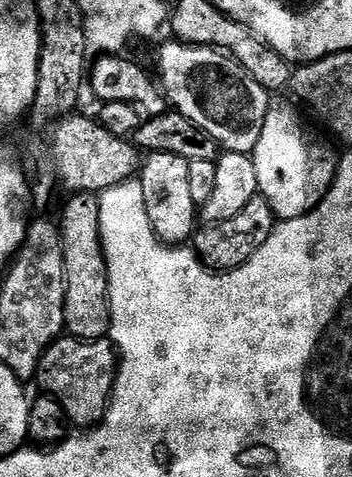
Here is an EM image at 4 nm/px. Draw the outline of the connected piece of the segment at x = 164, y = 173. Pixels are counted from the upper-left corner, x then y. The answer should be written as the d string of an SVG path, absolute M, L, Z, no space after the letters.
M150 153L142 160L137 178L145 193L145 213L149 213L155 236L168 245L186 244L197 230L197 208L191 196L185 157L177 157L177 153Z

